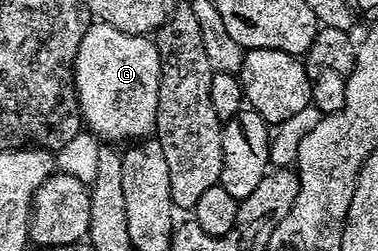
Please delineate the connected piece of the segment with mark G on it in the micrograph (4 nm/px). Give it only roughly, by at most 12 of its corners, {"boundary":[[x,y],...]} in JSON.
{"boundary":[[92,22],[73,63],[86,131],[138,142],[157,122],[154,39]]}

